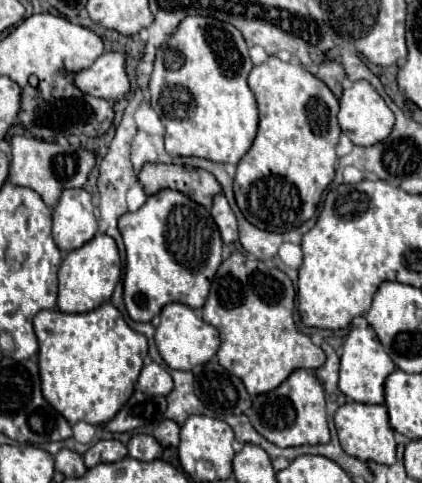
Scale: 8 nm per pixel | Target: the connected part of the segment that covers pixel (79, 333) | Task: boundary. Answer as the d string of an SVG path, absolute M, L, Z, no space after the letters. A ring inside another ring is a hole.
M103 303L89 313L61 313L61 311L39 311L33 317L33 327L39 339L39 373L41 389L45 399L73 425L85 421L91 425L103 425L115 417L115 413L127 403L135 389L135 381L147 357L145 335L133 331L119 309L113 303Z

